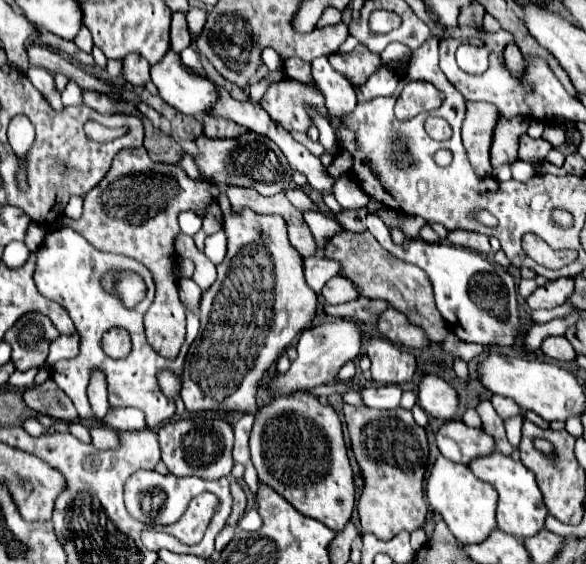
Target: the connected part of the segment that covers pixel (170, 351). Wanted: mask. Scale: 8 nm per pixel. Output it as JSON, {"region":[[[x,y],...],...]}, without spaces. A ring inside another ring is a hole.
{"region":[[[128,148],[116,154],[104,180],[84,196],[84,214],[80,220],[64,216],[54,226],[56,230],[72,226],[100,252],[130,256],[152,272],[156,295],[145,316],[144,327],[150,346],[162,356],[174,358],[186,336],[184,306],[178,298],[178,258],[174,250],[174,238],[180,234],[178,214],[182,210],[202,212],[204,202],[216,196],[218,190],[214,186],[190,180],[180,166],[152,162],[146,148]],[[160,320],[166,320],[166,324]]]}

